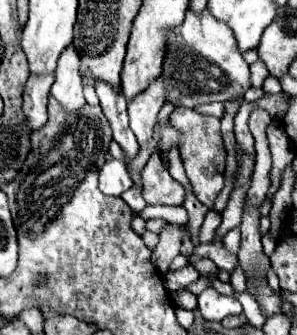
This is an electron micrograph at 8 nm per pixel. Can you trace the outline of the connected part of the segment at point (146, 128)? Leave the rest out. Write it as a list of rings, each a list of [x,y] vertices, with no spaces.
[[[158,76],[144,92],[140,92],[136,98],[128,102],[130,128],[136,134],[140,146],[146,146],[152,138],[156,116],[166,102],[166,94],[168,90],[164,84],[164,76]]]

